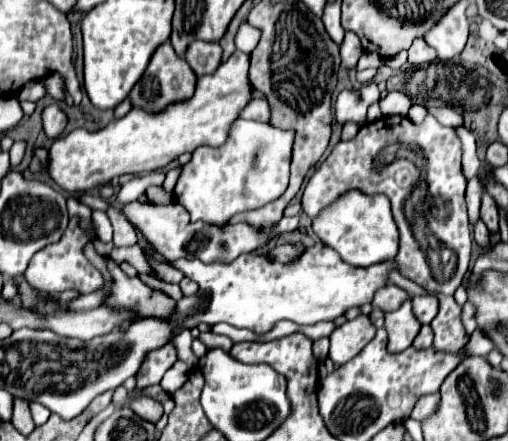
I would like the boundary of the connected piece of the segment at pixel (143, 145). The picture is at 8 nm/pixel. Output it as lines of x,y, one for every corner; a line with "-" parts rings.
236,51
216,69
214,75
198,77
196,93
190,101
174,103
162,113
152,115
142,109
130,109
128,115
110,121
96,133
74,129
66,137
56,139
48,155
48,175
64,191
76,195
98,189
110,183
114,177
126,173
138,175
164,169
182,153
192,153
196,147
224,145
228,141
228,127
232,127
232,123
240,117
240,111
244,111
244,107
252,101
252,83
248,83
248,59
248,53

